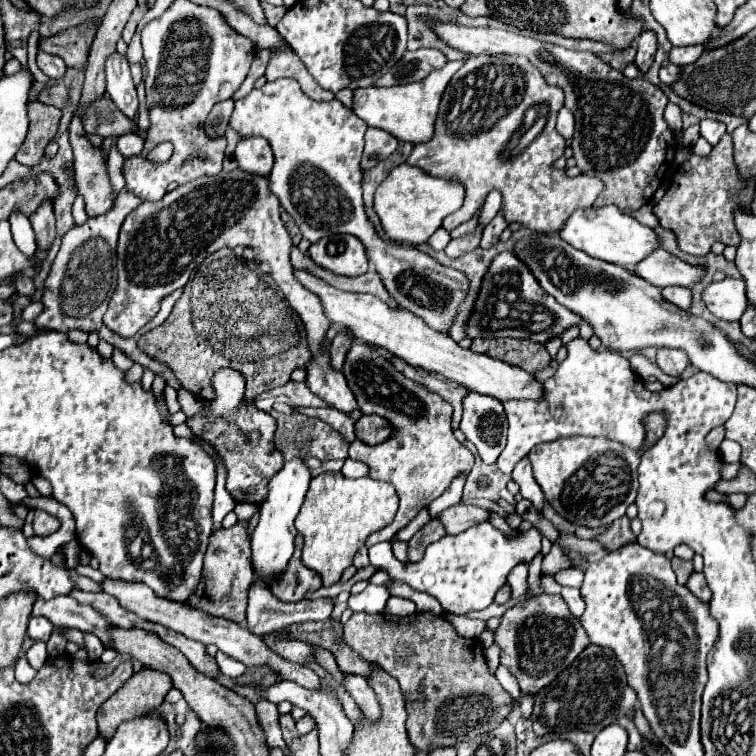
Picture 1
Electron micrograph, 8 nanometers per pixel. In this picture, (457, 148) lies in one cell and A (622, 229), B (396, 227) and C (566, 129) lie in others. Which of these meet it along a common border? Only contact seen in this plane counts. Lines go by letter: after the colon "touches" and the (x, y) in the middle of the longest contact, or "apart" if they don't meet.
A: touches (572, 213)
B: touches (442, 178)
C: touches (556, 123)

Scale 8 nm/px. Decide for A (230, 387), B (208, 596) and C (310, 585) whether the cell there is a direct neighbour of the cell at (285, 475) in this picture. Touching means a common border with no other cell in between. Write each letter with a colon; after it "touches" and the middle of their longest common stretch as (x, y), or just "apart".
A: touches (270, 481)
B: touches (250, 559)
C: touches (290, 559)

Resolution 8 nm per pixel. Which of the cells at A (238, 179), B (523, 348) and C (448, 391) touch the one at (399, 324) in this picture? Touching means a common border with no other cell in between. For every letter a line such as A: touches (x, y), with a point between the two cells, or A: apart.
A: touches (315, 295)
B: touches (503, 361)
C: touches (451, 379)

